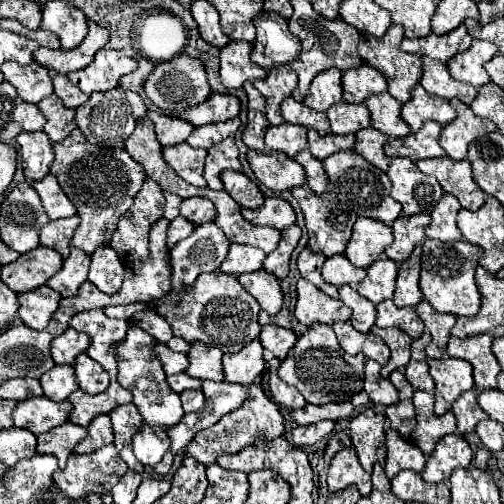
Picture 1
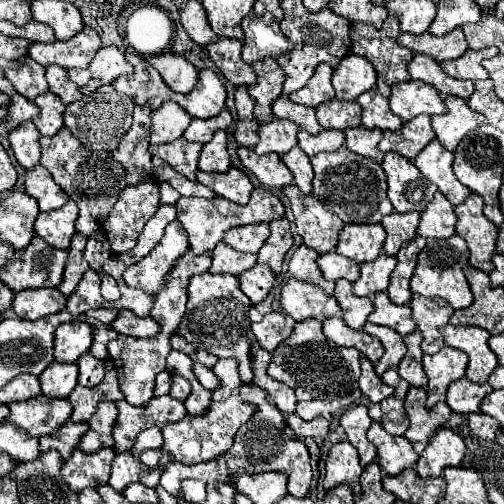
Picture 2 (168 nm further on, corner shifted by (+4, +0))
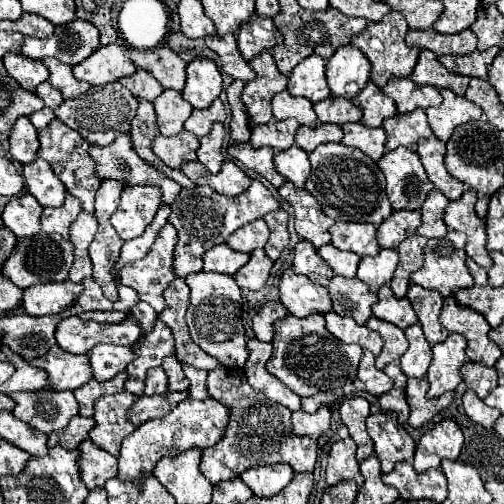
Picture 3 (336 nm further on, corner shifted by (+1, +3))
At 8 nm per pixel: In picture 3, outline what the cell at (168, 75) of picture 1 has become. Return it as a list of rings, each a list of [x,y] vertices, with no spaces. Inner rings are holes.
[[[159,46],[153,50],[131,50],[135,66],[151,72],[163,88],[181,90],[185,86],[185,62],[169,48]]]

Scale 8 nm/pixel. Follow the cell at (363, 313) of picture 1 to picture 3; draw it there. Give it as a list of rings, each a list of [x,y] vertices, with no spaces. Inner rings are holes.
[[[333,276],[327,290],[333,302],[333,312],[339,316],[351,316],[357,324],[365,324],[371,318],[371,306],[377,302],[377,294],[371,292],[365,282]]]

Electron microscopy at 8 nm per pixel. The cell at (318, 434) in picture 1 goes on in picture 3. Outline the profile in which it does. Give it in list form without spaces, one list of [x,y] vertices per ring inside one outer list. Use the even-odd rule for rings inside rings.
[[[327,406],[319,408],[315,414],[307,414],[303,410],[293,412],[293,432],[297,436],[309,436],[309,438],[319,438],[323,432],[329,430],[329,418],[331,412]]]

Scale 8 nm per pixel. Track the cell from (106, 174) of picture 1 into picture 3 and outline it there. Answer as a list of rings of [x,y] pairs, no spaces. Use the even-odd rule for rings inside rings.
[[[57,118],[51,120],[51,124],[49,124],[47,128],[39,130],[39,142],[41,142],[39,156],[45,158],[45,160],[51,164],[53,172],[55,172],[57,178],[65,184],[67,192],[81,200],[83,210],[87,210],[87,212],[93,214],[93,212],[95,212],[95,208],[93,208],[95,192],[97,192],[97,188],[101,186],[101,180],[99,180],[97,174],[95,174],[91,156],[87,154],[89,142],[83,140],[83,138],[79,136],[79,132],[75,132],[75,130],[69,128],[69,126],[65,126],[65,124],[63,124],[61,120],[57,120]]]

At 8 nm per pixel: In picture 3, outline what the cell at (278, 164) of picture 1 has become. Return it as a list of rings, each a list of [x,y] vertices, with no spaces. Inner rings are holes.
[[[233,142],[233,144],[229,144],[227,152],[231,158],[239,160],[245,168],[261,174],[275,188],[285,184],[285,178],[281,174],[277,174],[275,166],[273,166],[273,150],[271,148],[253,148],[249,142],[243,142],[243,144]]]

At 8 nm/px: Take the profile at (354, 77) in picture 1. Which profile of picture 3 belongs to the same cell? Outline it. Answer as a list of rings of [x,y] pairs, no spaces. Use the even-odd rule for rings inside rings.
[[[353,44],[337,48],[335,54],[325,62],[325,74],[331,92],[349,100],[365,88],[369,82],[369,72],[369,60]]]

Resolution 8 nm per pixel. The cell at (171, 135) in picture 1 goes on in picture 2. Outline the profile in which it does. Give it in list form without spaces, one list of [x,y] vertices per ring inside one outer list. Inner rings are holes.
[[[168,101],[160,109],[152,111],[152,127],[150,127],[150,143],[172,143],[182,137],[192,117],[180,109],[176,103]]]

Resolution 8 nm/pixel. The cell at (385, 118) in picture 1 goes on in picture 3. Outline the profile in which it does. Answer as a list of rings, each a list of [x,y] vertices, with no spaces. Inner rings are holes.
[[[369,82],[355,98],[357,106],[361,106],[363,110],[363,118],[361,122],[375,128],[375,126],[381,126],[381,122],[385,118],[391,118],[397,114],[397,108],[395,108],[395,102],[383,94],[383,90],[379,86],[375,86],[373,82]]]

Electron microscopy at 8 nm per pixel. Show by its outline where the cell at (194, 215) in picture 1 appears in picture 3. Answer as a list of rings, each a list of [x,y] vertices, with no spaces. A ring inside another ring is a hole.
[[[253,180],[253,184],[239,196],[227,198],[219,192],[215,192],[211,186],[195,186],[195,188],[183,188],[179,196],[175,198],[175,204],[171,204],[171,216],[169,222],[177,228],[179,240],[175,244],[175,260],[173,260],[173,272],[179,278],[185,278],[189,274],[195,274],[201,270],[203,260],[201,256],[227,240],[237,228],[263,218],[267,212],[279,210],[279,202],[271,196],[271,192],[259,182]]]

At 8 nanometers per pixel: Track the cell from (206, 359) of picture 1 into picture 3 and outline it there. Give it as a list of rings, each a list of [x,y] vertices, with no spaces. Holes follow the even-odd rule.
[[[225,366],[211,370],[209,378],[207,378],[207,388],[209,388],[209,396],[211,398],[215,398],[221,404],[227,404],[231,408],[231,416],[229,416],[227,430],[223,434],[223,440],[219,440],[215,446],[203,450],[201,472],[211,484],[219,484],[221,480],[235,478],[241,472],[245,472],[247,468],[259,468],[259,466],[277,464],[277,462],[289,464],[295,472],[313,472],[315,460],[317,460],[317,444],[315,444],[315,440],[307,438],[307,436],[303,436],[303,438],[295,436],[291,432],[291,412],[283,404],[273,402],[267,396],[263,396],[263,392],[251,388],[247,378],[243,376],[243,370],[239,370],[239,368],[225,368]]]

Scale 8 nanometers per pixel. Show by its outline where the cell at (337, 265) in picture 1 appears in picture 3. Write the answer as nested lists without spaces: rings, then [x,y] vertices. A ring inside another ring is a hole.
[[[331,244],[317,248],[317,254],[333,268],[335,274],[345,276],[345,278],[353,278],[353,276],[357,274],[357,264],[359,264],[359,260],[361,260],[357,254],[337,250],[337,248],[331,246]]]

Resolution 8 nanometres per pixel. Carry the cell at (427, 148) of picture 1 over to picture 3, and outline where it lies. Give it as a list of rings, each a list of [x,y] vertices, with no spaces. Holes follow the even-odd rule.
[[[419,108],[413,112],[397,114],[393,118],[383,120],[383,128],[387,132],[387,144],[385,144],[387,150],[395,150],[399,146],[417,150],[417,140],[429,138],[433,134],[425,112]]]

